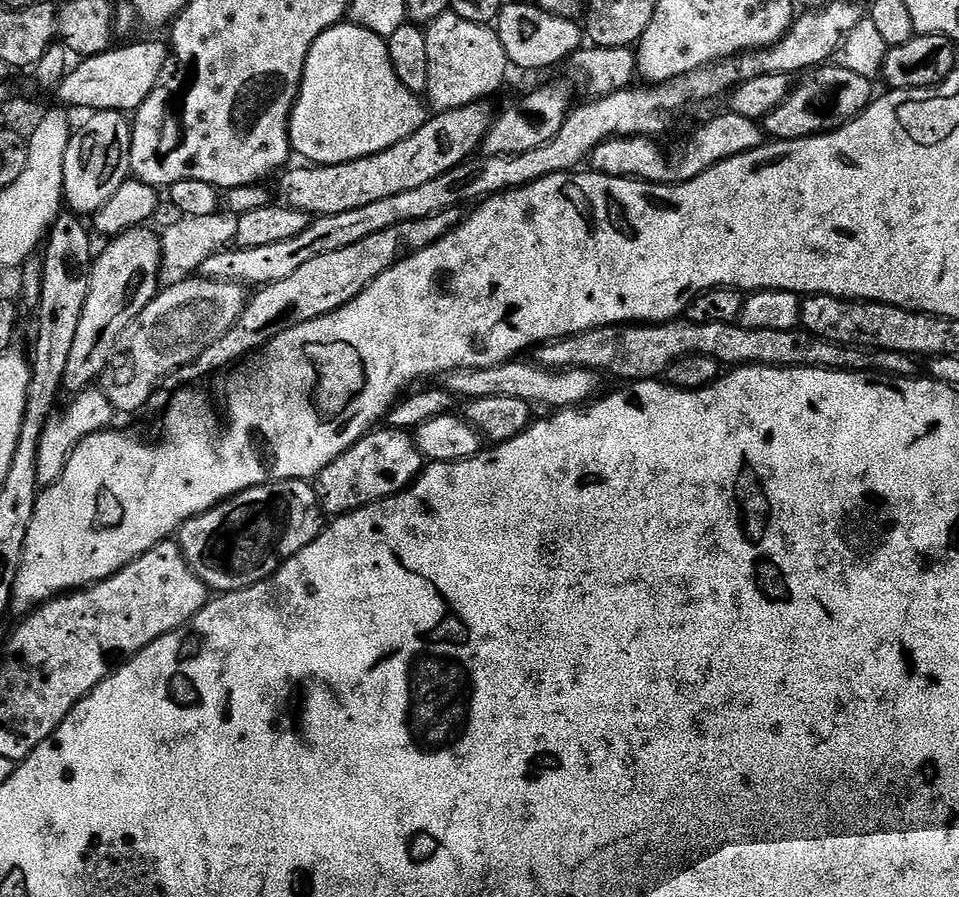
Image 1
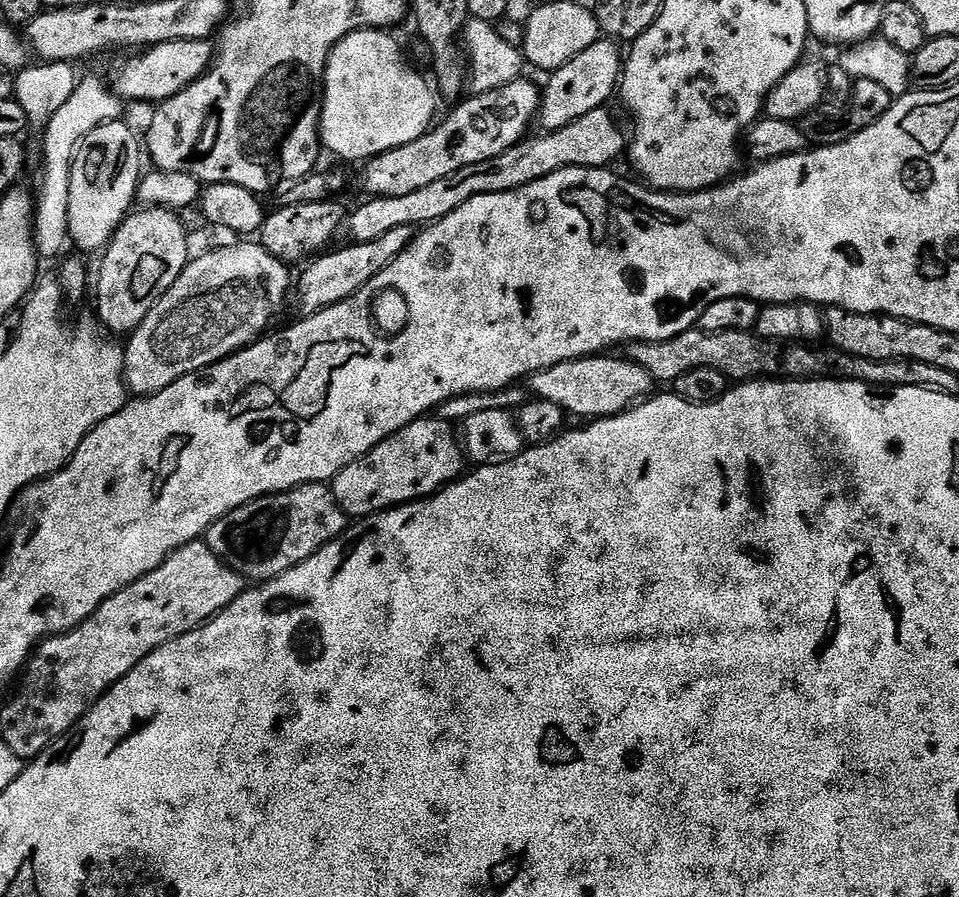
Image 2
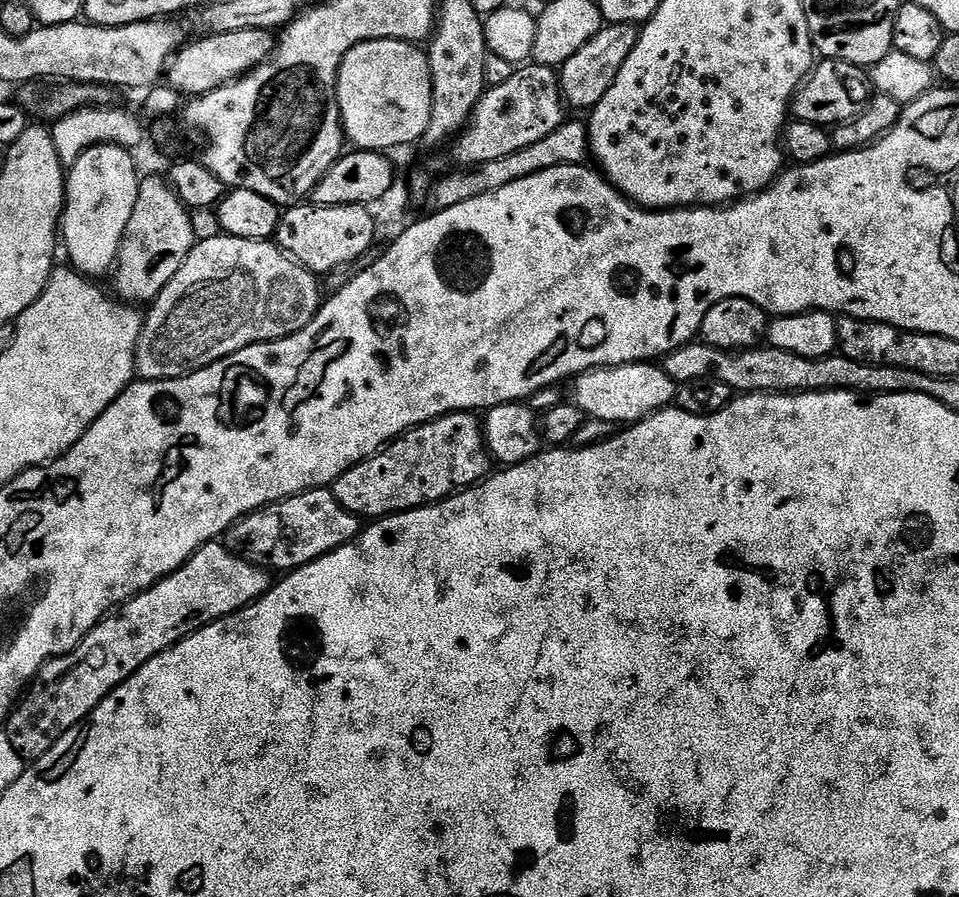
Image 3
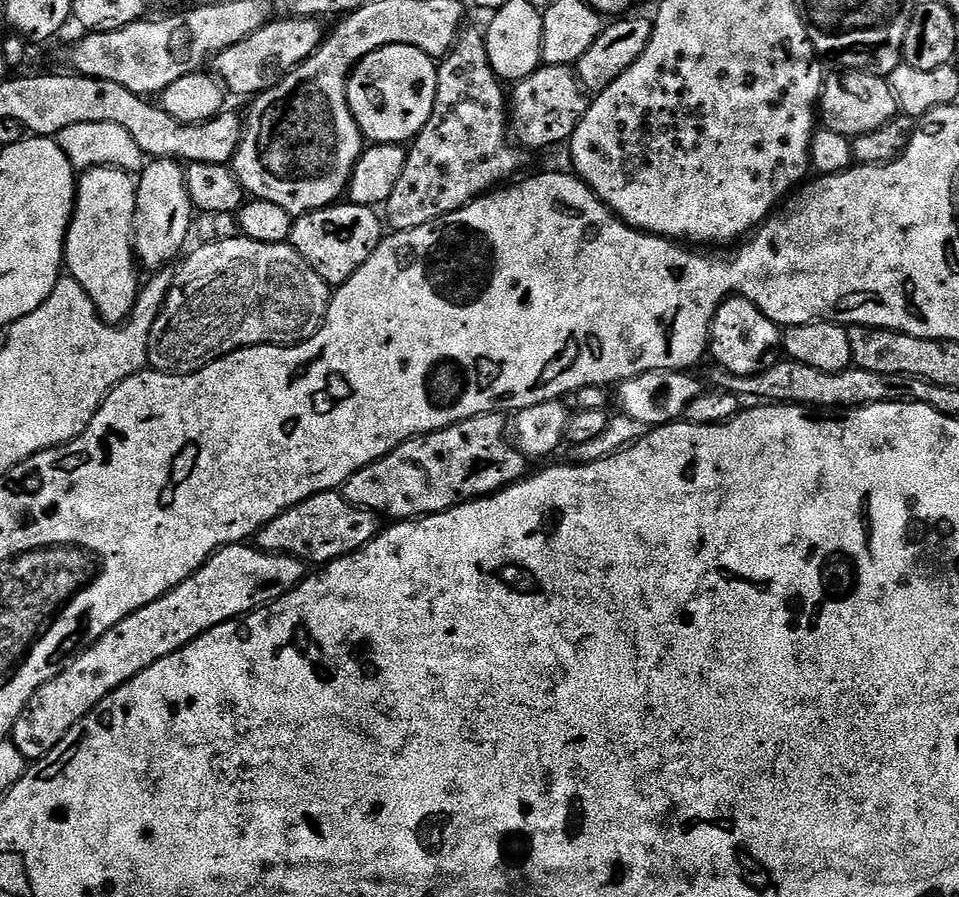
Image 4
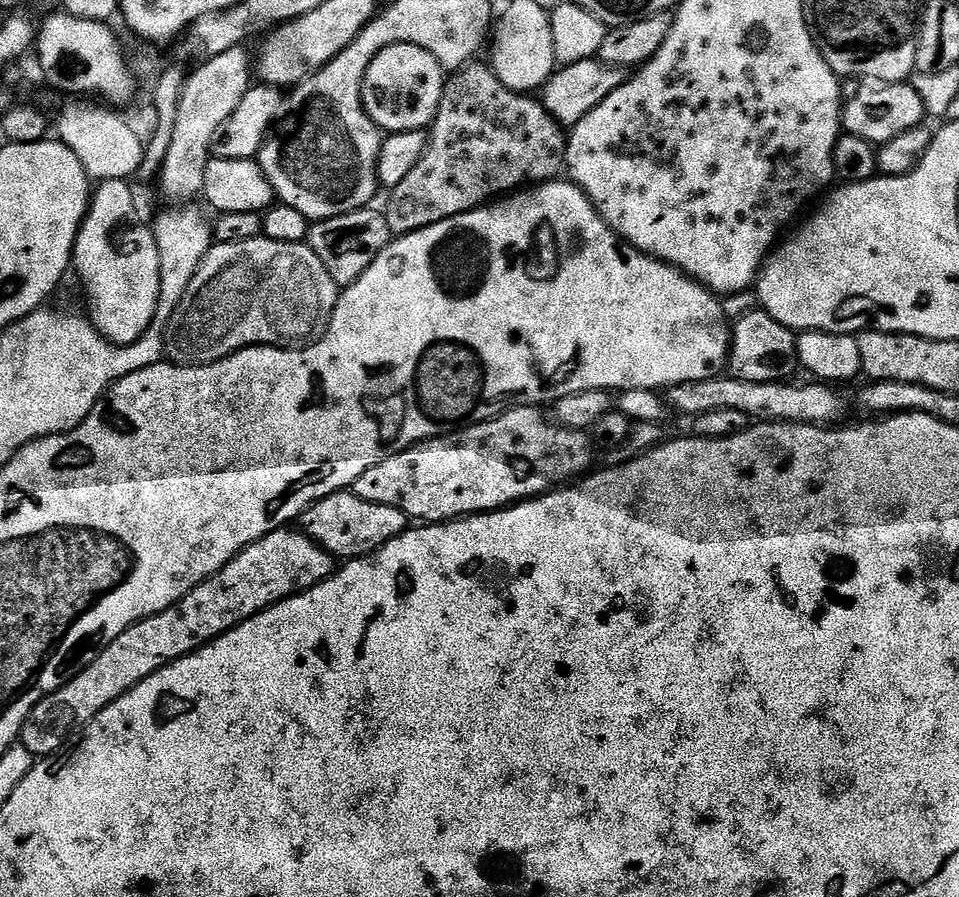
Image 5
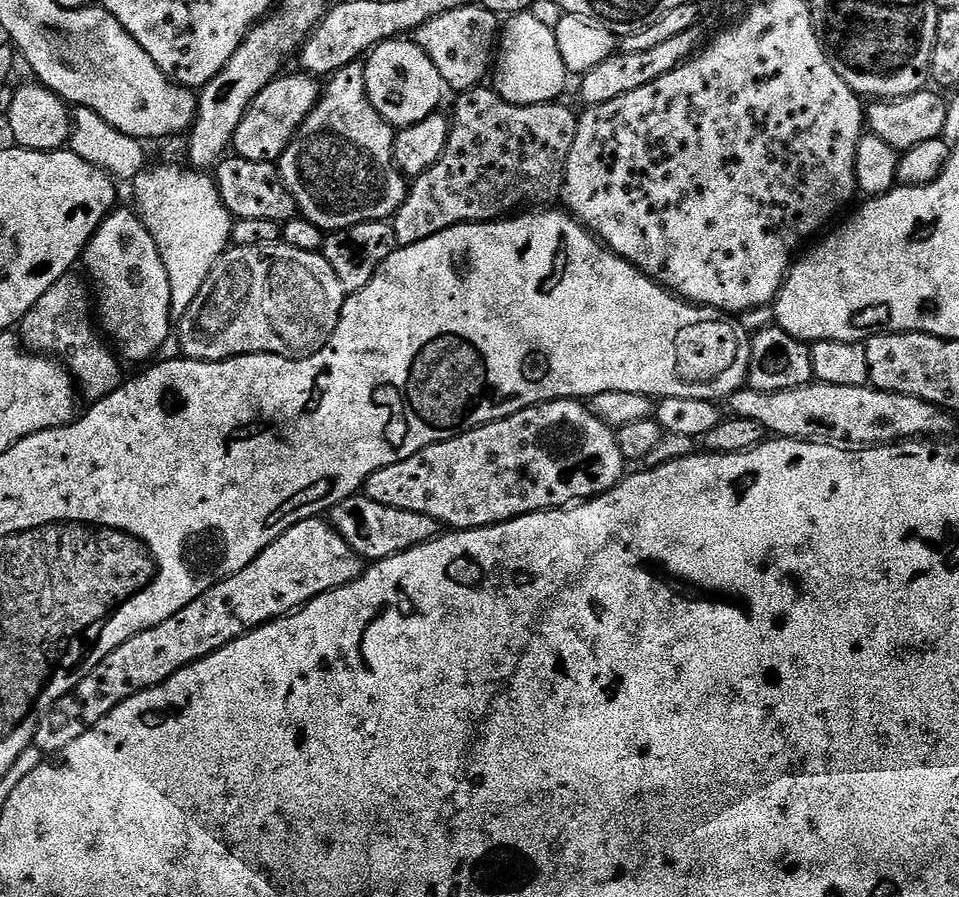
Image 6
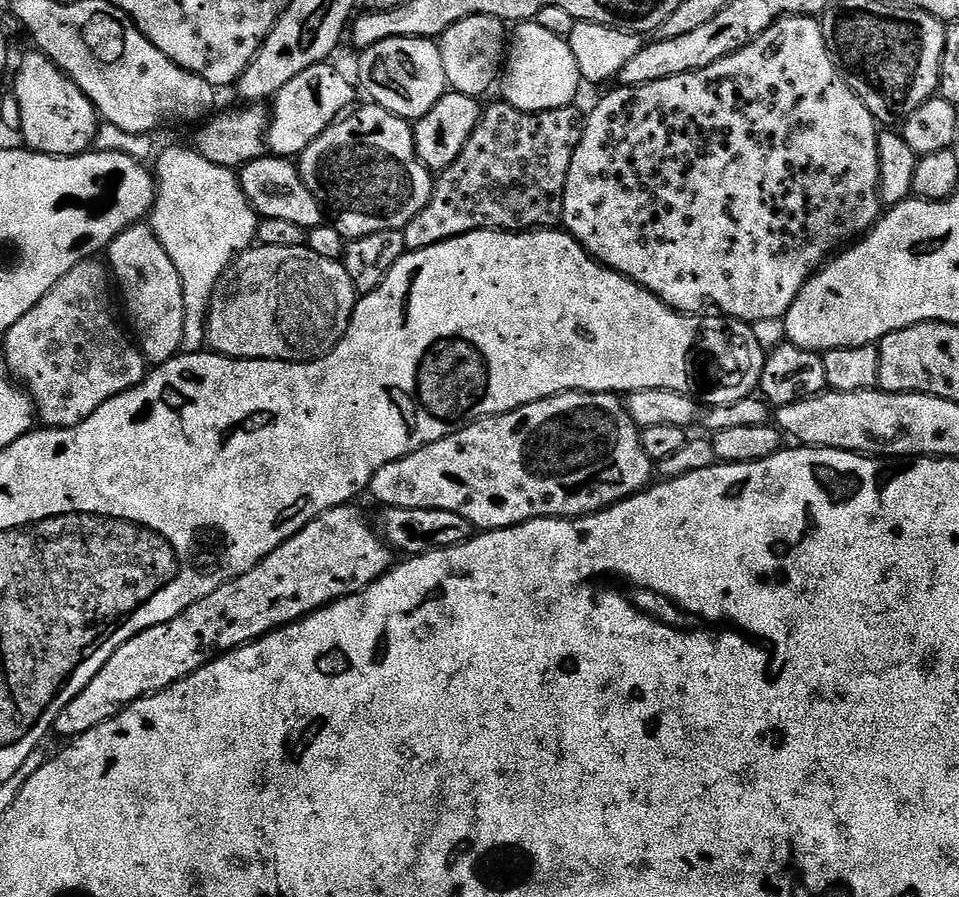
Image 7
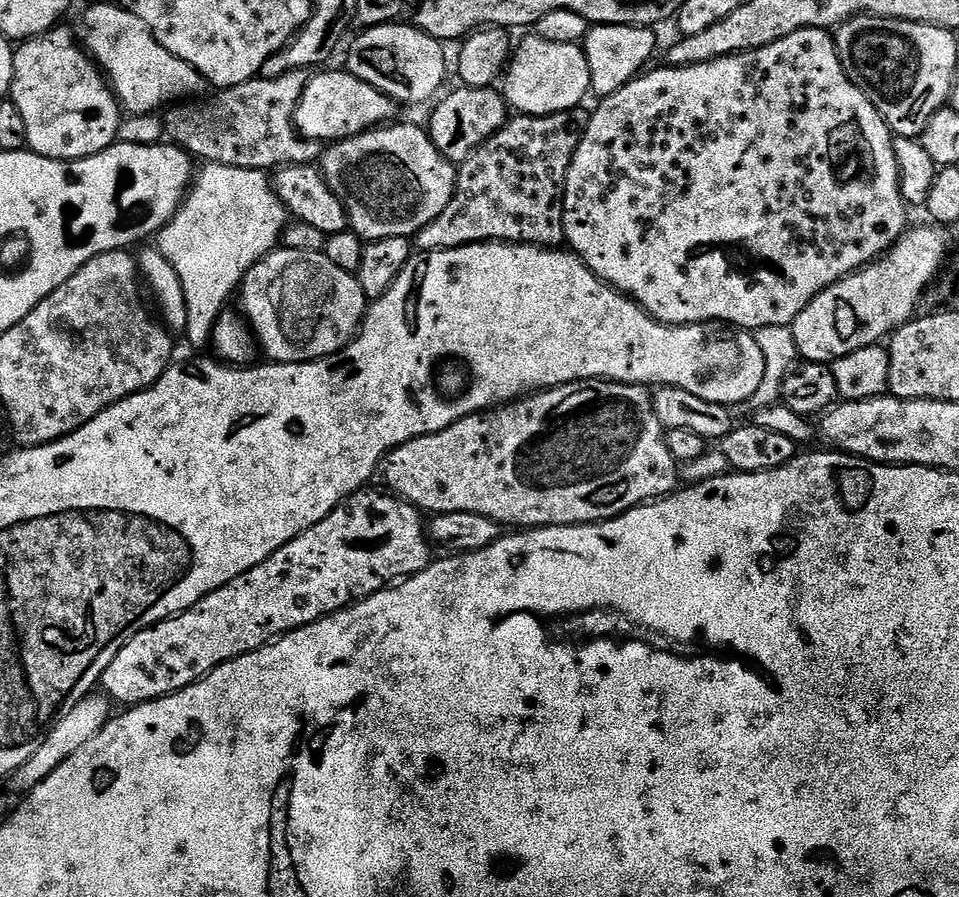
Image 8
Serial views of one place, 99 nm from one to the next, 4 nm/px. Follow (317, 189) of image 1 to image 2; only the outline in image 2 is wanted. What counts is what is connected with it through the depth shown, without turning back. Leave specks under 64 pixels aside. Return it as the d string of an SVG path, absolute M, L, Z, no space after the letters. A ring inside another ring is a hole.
M519 78L501 89L469 97L469 100L461 99L461 104L422 138L367 161L360 176L367 195L402 198L402 194L414 194L414 190L422 190L422 186L430 186L430 182L438 182L438 178L446 178L458 170L466 170L466 166L478 166L478 162L498 158L498 154L510 150L529 135L528 127L537 119L542 92L526 78Z

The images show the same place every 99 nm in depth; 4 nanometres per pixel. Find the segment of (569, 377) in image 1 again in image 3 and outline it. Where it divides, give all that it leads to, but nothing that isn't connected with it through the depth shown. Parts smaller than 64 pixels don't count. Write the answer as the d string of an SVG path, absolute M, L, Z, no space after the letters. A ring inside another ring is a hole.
M641 362L616 364L612 368L591 368L589 372L581 372L575 377L570 387L571 403L577 404L584 411L585 417L592 419L593 416L604 424L631 426L669 407L676 399L678 385L659 363Z

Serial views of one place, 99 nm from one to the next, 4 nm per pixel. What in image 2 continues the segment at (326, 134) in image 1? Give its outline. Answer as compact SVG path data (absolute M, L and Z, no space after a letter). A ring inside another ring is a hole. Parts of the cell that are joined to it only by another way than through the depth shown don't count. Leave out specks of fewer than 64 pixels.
M361 30L350 34L346 38L342 38L342 42L338 42L334 46L332 53L328 55L328 61L324 66L324 79L322 81L322 103L320 104L320 128L319 136L323 147L328 148L336 156L341 156L344 160L360 160L359 162L367 162L372 157L394 150L398 146L406 146L410 142L414 142L418 138L422 138L433 127L434 119L432 115L435 114L436 108L432 105L432 92L434 96L434 88L431 83L428 84L411 68L410 65L404 61L404 56L400 53L400 48L391 40L389 33L384 30Z

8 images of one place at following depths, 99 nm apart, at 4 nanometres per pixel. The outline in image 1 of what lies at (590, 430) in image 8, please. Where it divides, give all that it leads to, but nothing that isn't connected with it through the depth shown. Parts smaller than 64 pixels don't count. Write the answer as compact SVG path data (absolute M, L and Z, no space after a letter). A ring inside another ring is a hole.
M380 426L350 446L346 454L334 458L326 470L315 476L316 500L321 513L328 515L329 512L332 518L345 516L347 512L370 506L375 500L407 492L425 467L424 455L418 450L411 431Z

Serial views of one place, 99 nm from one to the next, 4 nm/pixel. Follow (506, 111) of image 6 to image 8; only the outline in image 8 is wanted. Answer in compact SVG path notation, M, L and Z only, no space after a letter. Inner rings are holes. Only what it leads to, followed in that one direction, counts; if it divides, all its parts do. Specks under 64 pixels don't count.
M581 106L579 108L571 108L565 112L555 112L549 116L525 116L516 114L509 118L504 125L493 136L481 144L479 148L469 152L463 164L459 165L456 173L456 193L450 198L450 206L446 206L446 210L442 210L442 214L438 218L434 218L434 222L430 222L430 226L426 226L414 237L414 244L421 253L440 252L443 248L461 248L467 244L483 244L485 242L507 242L510 244L538 244L541 248L554 248L565 243L564 239L564 187L566 186L566 178L570 170L570 162L574 158L574 154L578 150L578 142L582 142L584 131L588 125L590 115L589 109Z

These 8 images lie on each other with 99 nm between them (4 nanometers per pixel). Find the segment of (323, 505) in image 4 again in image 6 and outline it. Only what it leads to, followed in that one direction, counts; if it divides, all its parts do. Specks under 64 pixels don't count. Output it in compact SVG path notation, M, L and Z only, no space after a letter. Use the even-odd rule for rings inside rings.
M363 494L351 496L335 504L330 509L330 523L368 562L396 556L399 552L405 552L414 546L436 539L442 532L440 521L430 518L430 514L418 514L414 510L398 510L394 506L382 506L382 502L374 502Z

